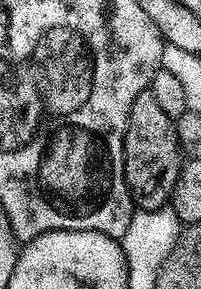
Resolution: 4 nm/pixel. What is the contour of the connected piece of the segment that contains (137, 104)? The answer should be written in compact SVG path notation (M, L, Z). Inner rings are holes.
M151 89L138 93L130 105L124 138L124 180L139 210L157 210L171 200L182 156L174 120L159 107Z

